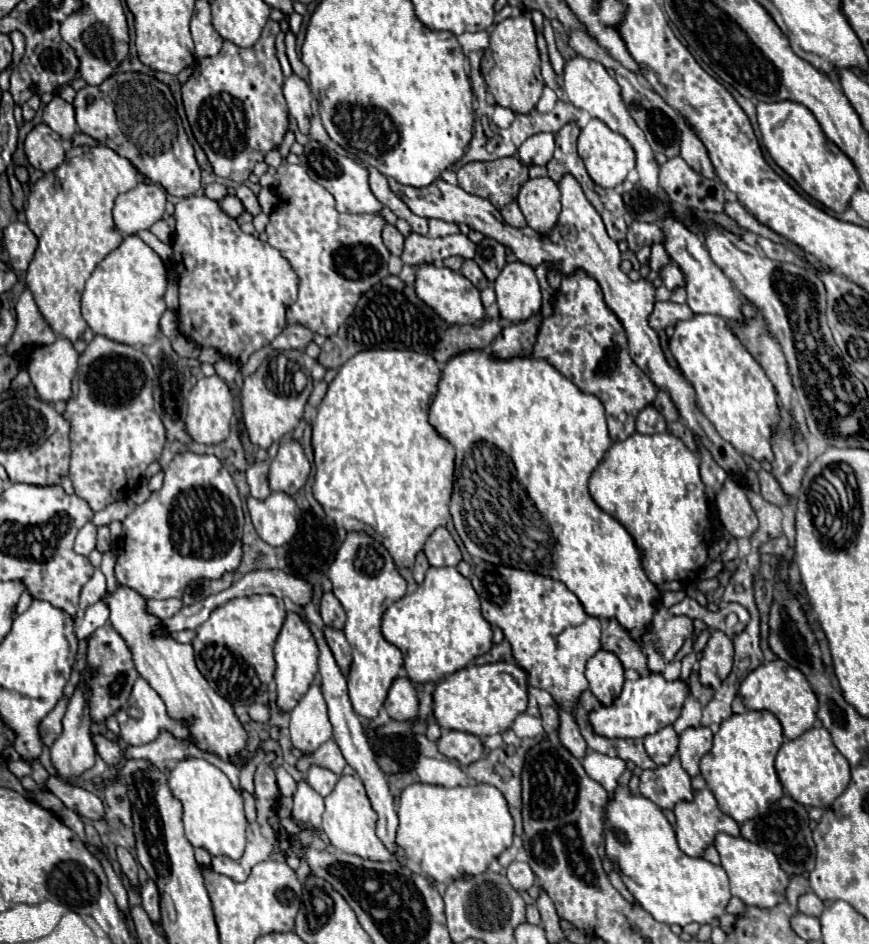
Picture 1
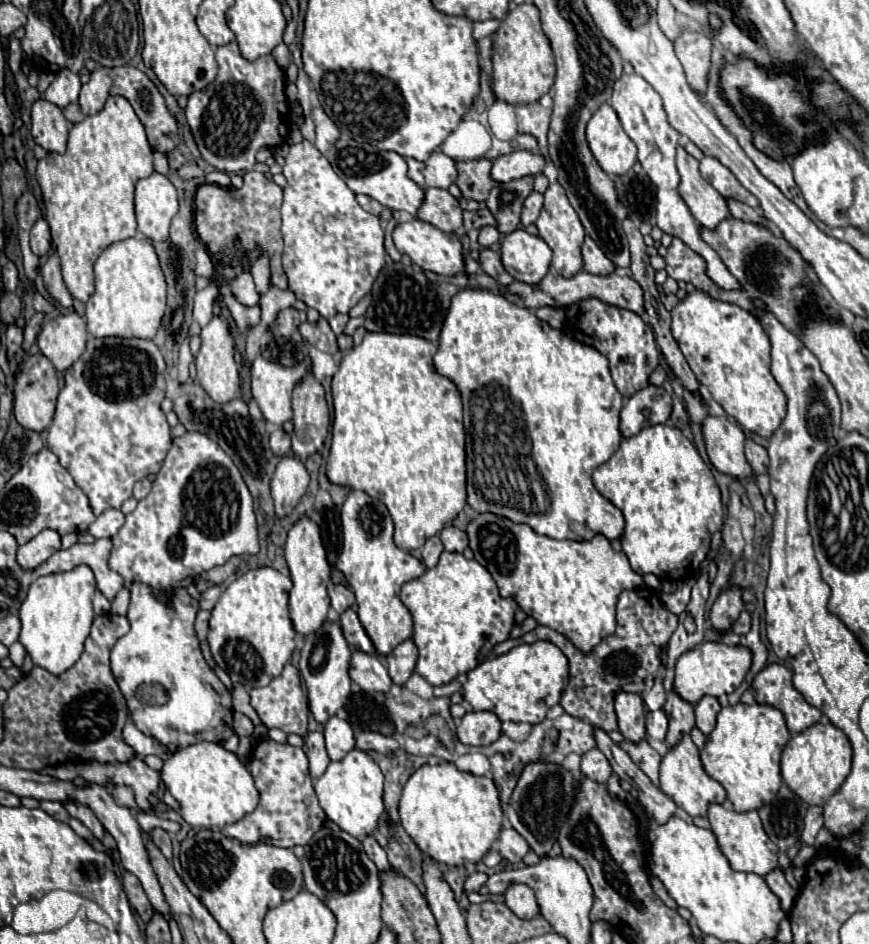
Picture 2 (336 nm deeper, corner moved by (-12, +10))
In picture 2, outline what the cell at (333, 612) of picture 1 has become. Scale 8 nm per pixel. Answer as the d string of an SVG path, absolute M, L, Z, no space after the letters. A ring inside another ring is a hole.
M348 608L342 618L340 618L340 626L342 626L342 632L344 632L344 638L348 640L350 648L358 648L362 652L368 652L368 654L376 654L374 650L374 644L372 640L368 638L368 634L364 632L356 612L352 608Z

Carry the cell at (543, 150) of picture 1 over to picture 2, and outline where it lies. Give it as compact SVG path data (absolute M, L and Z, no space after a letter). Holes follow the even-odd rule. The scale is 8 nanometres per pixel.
M516 150L506 156L498 156L492 164L492 178L498 182L510 182L526 176L536 176L544 170L546 160L540 152Z

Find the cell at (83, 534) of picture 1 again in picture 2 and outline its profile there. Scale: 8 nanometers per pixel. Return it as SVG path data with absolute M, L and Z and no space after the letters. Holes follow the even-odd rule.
M104 510L88 528L94 538L112 538L124 524L124 514L120 510Z

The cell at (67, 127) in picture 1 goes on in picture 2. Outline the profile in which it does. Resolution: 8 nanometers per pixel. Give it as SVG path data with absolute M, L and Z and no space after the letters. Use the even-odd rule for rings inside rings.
M60 70L54 78L54 82L48 86L48 90L44 92L44 98L52 104L56 104L58 108L66 108L72 102L78 102L78 94L80 94L80 78L78 74L70 72L70 70Z

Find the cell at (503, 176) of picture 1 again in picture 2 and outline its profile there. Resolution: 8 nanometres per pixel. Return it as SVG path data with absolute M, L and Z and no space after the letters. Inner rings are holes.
M488 158L458 162L456 168L458 168L456 186L460 188L460 192L466 200L482 202L488 198L488 192L494 186L498 186L498 182L492 180L492 176L490 176L492 162Z

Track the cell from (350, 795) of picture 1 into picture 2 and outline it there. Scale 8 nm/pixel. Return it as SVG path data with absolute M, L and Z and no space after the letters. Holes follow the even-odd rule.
M352 750L344 760L330 762L324 776L314 782L314 790L328 820L338 824L344 832L360 838L378 830L380 816L384 812L384 774L366 752Z

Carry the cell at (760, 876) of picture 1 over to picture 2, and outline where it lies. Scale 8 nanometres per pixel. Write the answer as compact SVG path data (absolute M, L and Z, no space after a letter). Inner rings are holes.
M712 804L708 810L710 828L718 838L720 850L728 858L732 870L752 872L758 876L766 876L778 868L778 846L766 836L758 812L736 812L720 804Z

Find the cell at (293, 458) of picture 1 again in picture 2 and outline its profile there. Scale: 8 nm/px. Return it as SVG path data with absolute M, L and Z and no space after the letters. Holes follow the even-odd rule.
M308 374L294 388L292 410L292 452L300 462L306 462L322 448L330 426L330 412L324 400L324 388L314 380L312 374Z

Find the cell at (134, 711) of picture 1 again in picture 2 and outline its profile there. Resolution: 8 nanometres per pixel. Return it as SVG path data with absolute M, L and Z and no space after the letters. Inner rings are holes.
M138 582L132 584L130 594L132 594L132 596L130 596L130 608L128 608L130 632L128 632L126 636L122 636L122 638L116 642L116 646L112 648L112 654L110 654L110 662L112 662L112 674L114 674L114 678L116 678L118 686L120 686L120 690L122 690L122 694L124 694L126 702L128 702L128 710L130 710L130 714L132 714L134 726L136 726L142 734L152 736L152 738L156 738L158 742L162 742L170 752L176 752L176 750L180 750L180 748L186 748L186 746L190 746L190 744L194 744L194 742L204 742L204 740L208 740L208 742L224 742L226 738L230 738L230 736L234 734L234 730L232 730L232 694L230 694L230 690L220 682L220 678L212 672L212 668L204 662L204 656L202 656L202 652L200 652L200 644L198 644L196 634L194 634L194 618L196 618L196 614L198 614L198 600L194 600L186 590L176 590L176 594L172 596L172 600L170 600L168 604L160 604L160 602L152 596L152 590L150 590L148 586L138 584Z

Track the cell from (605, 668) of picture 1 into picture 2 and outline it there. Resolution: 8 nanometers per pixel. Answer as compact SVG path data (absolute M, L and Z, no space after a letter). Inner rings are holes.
M618 692L614 698L614 708L618 716L618 726L624 738L632 742L642 740L646 734L646 728L644 728L646 708L644 708L642 696L632 692Z

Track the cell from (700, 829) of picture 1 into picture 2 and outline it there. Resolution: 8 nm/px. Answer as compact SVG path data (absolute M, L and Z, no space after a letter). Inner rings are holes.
M684 734L684 738L678 742L678 746L662 758L660 788L662 788L662 792L666 792L676 802L678 808L682 808L692 818L706 816L710 804L724 804L726 802L726 790L714 778L710 778L706 774L706 770L700 762L700 752L688 734Z

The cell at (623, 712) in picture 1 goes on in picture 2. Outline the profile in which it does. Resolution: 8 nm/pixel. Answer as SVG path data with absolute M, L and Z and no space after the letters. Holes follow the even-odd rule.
M704 642L684 652L678 658L674 666L674 676L672 676L672 690L690 704L696 704L704 696L718 698L726 694L728 686L730 686L730 692L734 692L742 684L750 664L752 664L752 656L748 654L748 650L744 650L744 646L728 646L724 642Z

